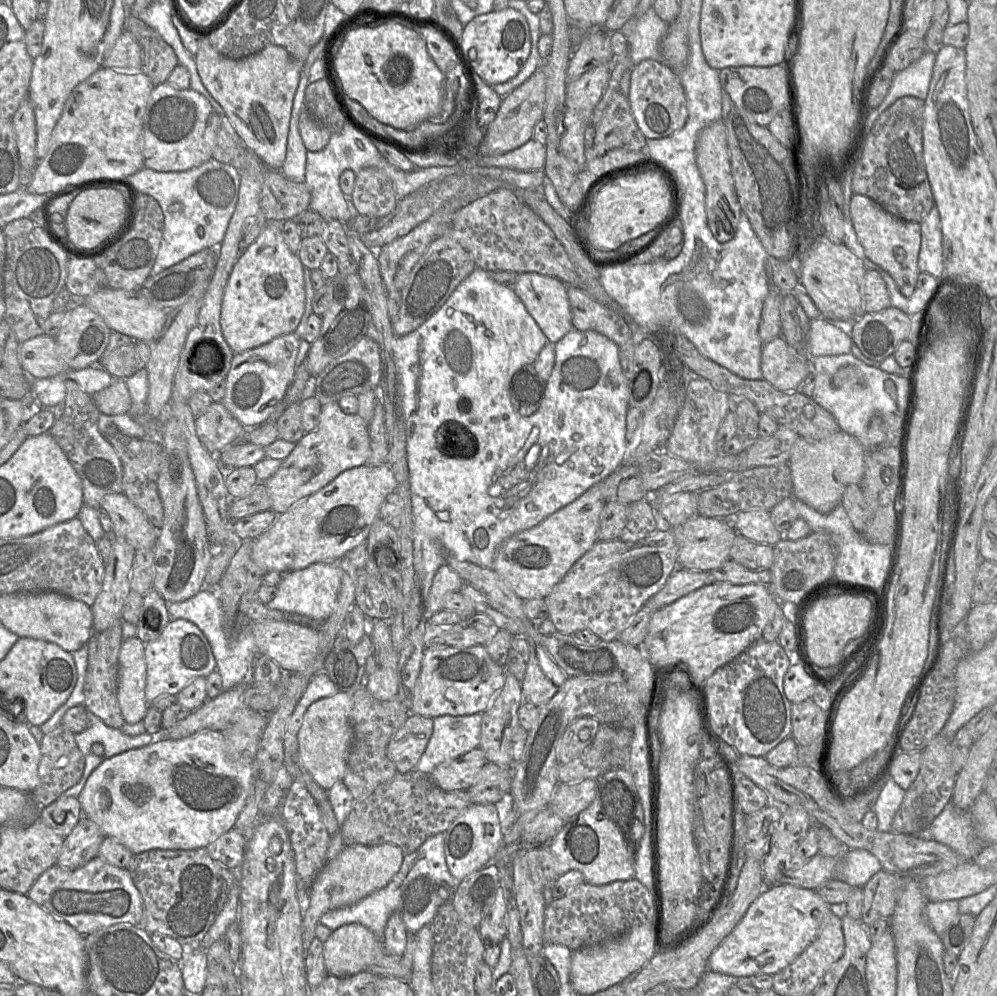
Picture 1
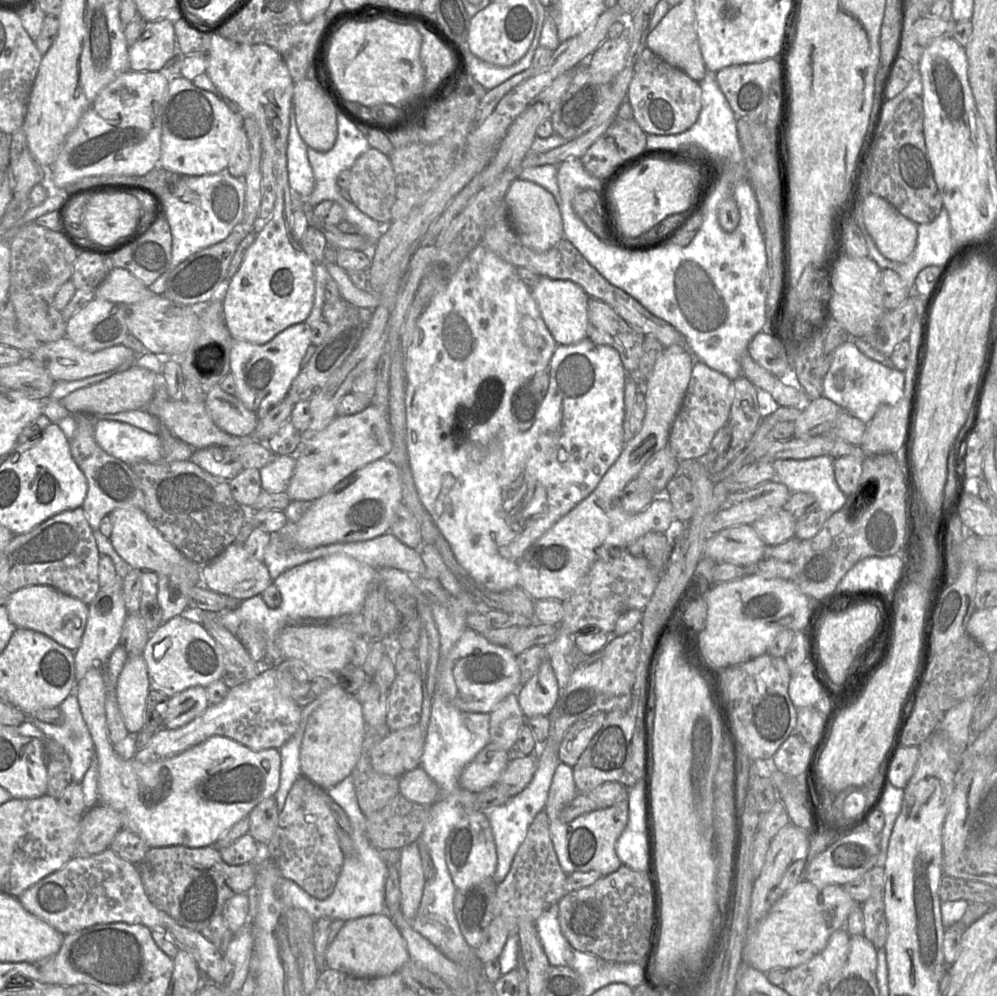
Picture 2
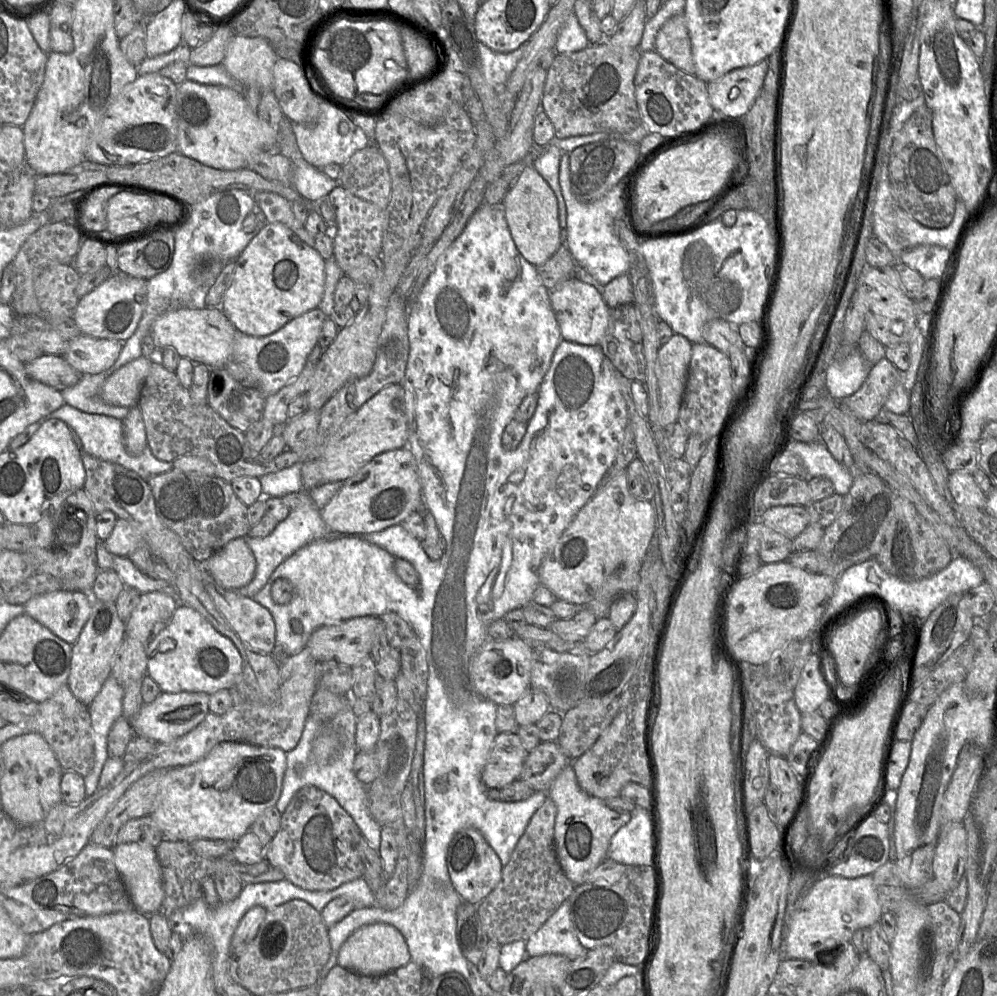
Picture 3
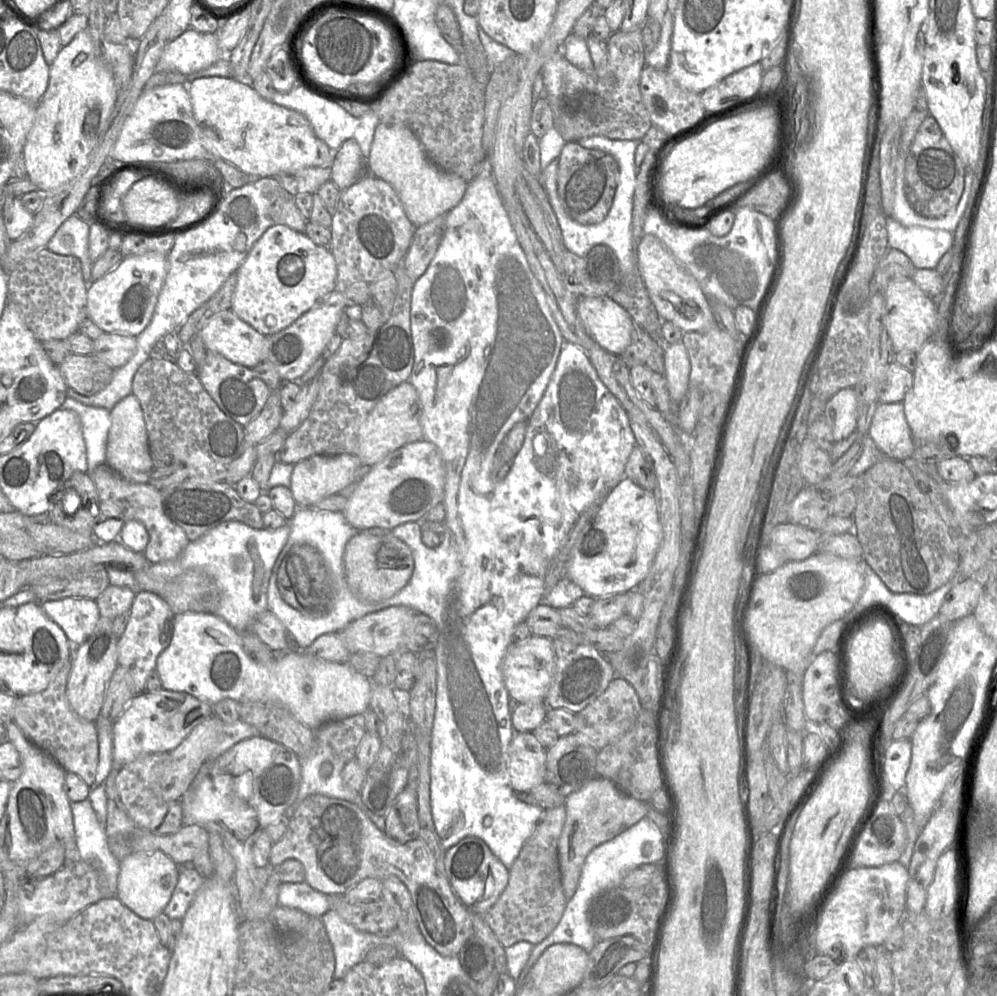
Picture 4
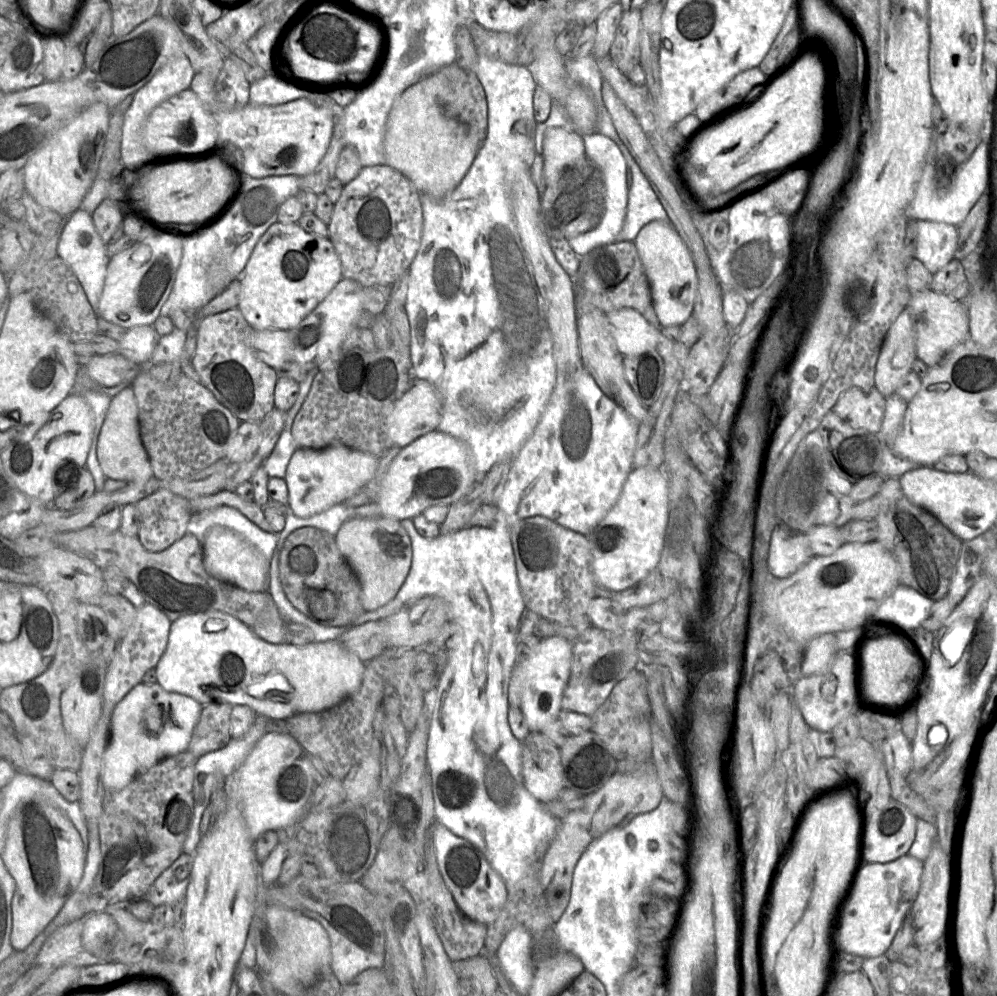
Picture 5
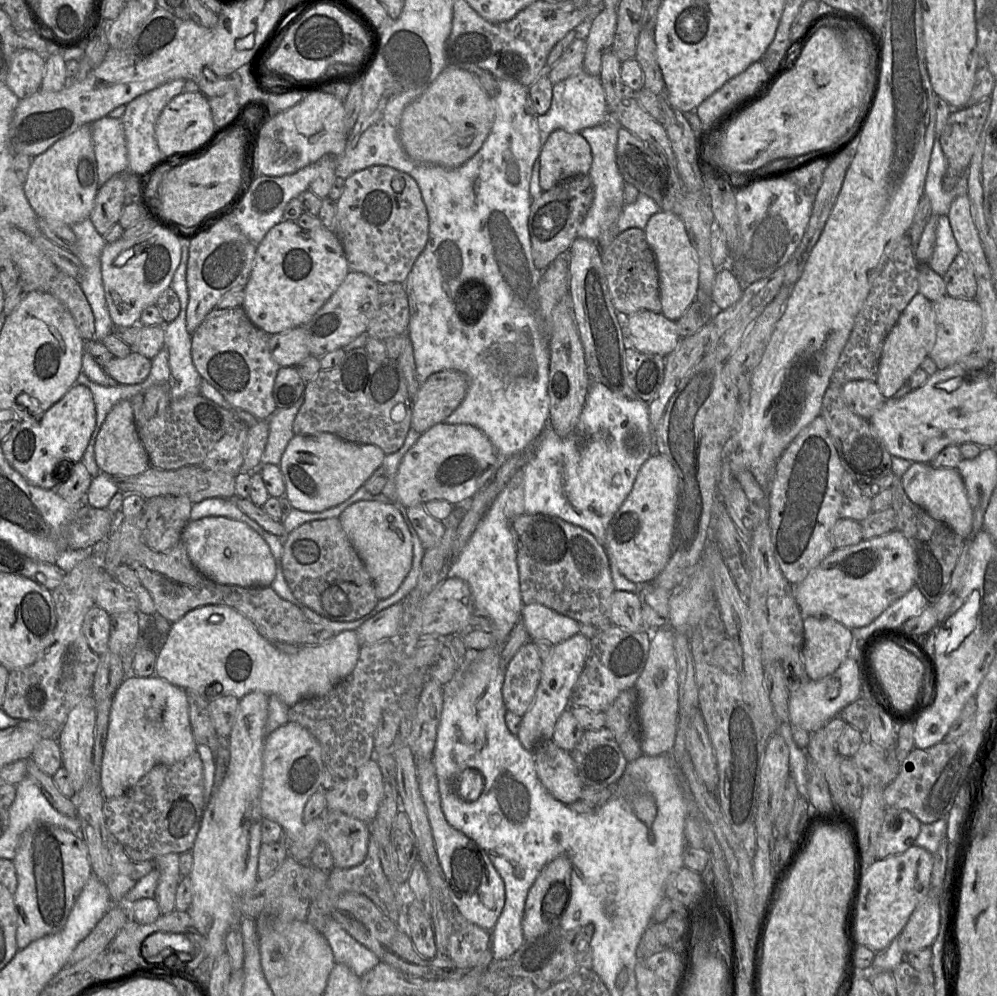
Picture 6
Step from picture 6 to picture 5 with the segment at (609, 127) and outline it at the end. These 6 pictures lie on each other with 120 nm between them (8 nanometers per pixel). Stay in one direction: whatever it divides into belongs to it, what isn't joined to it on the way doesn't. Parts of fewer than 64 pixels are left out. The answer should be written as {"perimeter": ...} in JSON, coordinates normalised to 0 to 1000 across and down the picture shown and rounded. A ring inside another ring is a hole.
{"perimeter":[[[595,134],[585,137],[588,157],[600,166],[606,176],[608,185],[608,200],[606,207],[606,216],[602,225],[594,232],[582,235],[570,241],[572,248],[581,258],[587,257],[594,250],[619,243],[619,237],[622,234],[629,213],[630,194],[629,187],[629,165],[620,146],[604,135]]]}

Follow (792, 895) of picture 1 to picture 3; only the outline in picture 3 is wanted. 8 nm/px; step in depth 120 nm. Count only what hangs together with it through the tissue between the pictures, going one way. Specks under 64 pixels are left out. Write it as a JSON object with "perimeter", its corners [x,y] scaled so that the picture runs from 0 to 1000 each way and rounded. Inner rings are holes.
{"perimeter":[[[875,879],[856,883],[843,880],[827,880],[817,885],[796,909],[786,934],[784,960],[791,963],[804,963],[819,966],[825,958],[832,956],[834,961],[838,962],[840,956],[837,955],[842,949],[854,946],[855,940],[859,934],[873,932],[875,929],[882,926],[885,918],[886,914],[877,890]]]}

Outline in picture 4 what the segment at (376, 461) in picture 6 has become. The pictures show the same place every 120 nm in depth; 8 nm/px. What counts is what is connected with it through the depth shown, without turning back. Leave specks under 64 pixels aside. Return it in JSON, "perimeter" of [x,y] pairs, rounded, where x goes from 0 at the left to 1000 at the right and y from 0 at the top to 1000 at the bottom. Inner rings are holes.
{"perimeter":[[[355,456],[315,457],[297,465],[292,476],[291,493],[298,510],[309,510],[317,504],[339,496],[357,479],[363,466]]]}

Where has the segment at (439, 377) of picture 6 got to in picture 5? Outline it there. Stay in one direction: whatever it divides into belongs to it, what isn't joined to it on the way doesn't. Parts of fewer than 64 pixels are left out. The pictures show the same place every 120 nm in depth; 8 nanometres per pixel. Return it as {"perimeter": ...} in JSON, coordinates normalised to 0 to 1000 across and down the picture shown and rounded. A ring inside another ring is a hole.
{"perimeter":[[[413,380],[410,390],[395,405],[387,421],[387,433],[394,449],[405,450],[420,439],[439,432],[444,405],[438,390],[428,382]]]}

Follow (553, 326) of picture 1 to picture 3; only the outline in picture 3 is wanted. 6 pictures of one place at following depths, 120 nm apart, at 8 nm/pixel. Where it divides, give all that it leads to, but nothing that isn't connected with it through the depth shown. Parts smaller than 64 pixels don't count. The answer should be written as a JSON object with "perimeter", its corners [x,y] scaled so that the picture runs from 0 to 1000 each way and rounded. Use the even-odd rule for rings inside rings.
{"perimeter":[[[573,278],[551,290],[551,300],[566,341],[591,347],[602,346],[612,326],[612,308],[601,287]]]}

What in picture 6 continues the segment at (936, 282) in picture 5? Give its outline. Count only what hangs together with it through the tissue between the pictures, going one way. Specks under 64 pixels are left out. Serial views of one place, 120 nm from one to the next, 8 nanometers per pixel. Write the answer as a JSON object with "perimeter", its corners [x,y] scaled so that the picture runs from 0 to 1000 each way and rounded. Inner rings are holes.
{"perimeter":[[[963,253],[946,276],[950,297],[965,300],[978,300],[980,283],[977,270],[971,257]]]}

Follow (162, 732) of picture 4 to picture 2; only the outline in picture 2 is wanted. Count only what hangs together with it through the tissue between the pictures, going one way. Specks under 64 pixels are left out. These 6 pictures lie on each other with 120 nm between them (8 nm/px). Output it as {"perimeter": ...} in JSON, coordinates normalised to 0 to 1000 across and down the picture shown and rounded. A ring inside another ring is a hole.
{"perimeter":[[[194,689],[169,701],[164,709],[163,730],[177,732],[201,718],[209,710],[208,693]]]}

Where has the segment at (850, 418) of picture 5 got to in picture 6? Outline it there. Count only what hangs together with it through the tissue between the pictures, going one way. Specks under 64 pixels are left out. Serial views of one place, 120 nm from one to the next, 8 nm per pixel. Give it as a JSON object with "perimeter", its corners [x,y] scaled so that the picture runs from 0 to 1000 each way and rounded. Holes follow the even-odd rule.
{"perimeter":[[[855,382],[848,385],[846,397],[852,409],[869,422],[889,403],[879,385],[873,382]]]}

